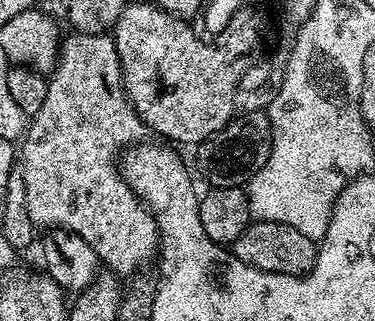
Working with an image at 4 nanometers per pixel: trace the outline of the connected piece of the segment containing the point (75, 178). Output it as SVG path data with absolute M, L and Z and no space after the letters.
M82 31L66 34L60 40L57 63L48 81L47 98L39 113L28 120L27 130L19 143L19 170L23 173L23 185L27 185L27 213L31 213L34 228L60 229L83 237L112 274L136 276L152 255L154 258L159 247L159 230L149 208L137 198L121 175L119 156L124 148L142 142L147 128L125 92L119 53L112 34Z

